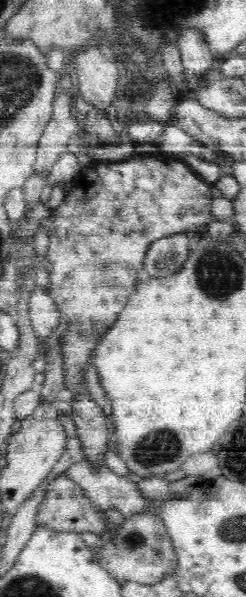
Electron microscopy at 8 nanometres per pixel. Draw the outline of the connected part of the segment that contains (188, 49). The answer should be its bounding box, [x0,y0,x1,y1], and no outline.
[177,30,217,79]

